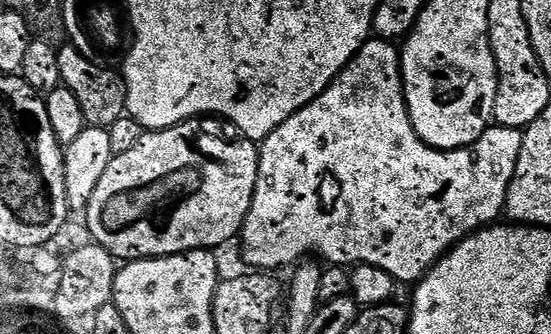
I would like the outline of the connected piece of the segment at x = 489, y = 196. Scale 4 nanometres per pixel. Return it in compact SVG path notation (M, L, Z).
M370 37L358 49L356 56L345 67L340 68L340 74L334 82L327 84L324 92L312 103L307 103L301 111L296 111L274 133L270 133L259 144L260 177L250 213L244 222L242 240L244 239L244 259L249 268L259 269L264 273L275 272L275 267L288 267L307 260L311 251L317 251L319 258L328 265L359 265L376 266L393 276L397 284L409 283L415 285L427 275L428 270L461 243L474 231L497 222L499 215L505 214L504 202L510 189L510 181L516 172L518 157L522 153L524 132L518 127L493 125L478 137L471 147L459 147L457 151L440 151L429 147L418 137L414 125L410 121L408 106L404 100L404 75L400 72L401 48L395 42L379 37Z

